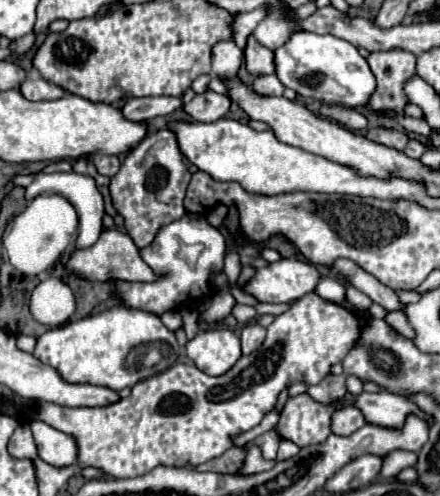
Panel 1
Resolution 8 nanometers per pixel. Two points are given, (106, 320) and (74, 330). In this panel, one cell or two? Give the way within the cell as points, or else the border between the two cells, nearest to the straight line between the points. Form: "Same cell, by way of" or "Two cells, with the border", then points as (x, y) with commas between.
Same cell, by way of (90, 330)

